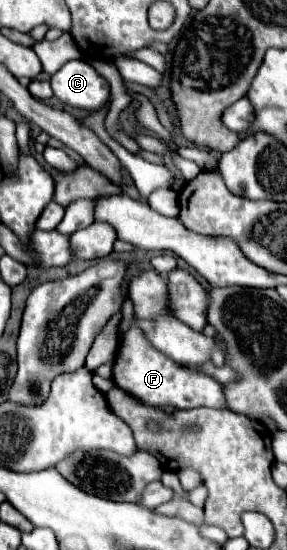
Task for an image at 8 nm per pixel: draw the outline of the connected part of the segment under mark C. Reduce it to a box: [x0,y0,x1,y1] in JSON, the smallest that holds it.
[52,60,110,112]

